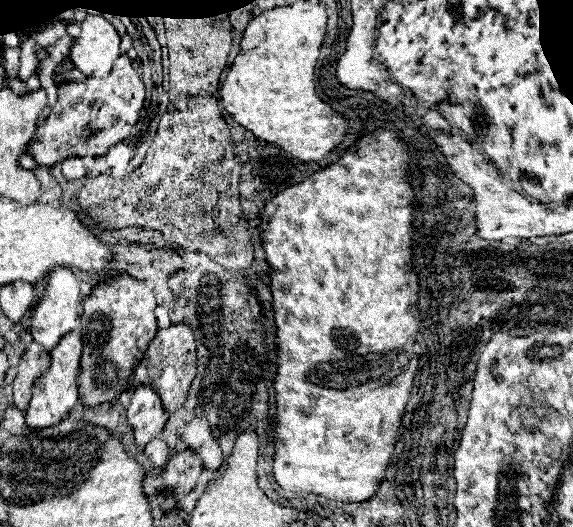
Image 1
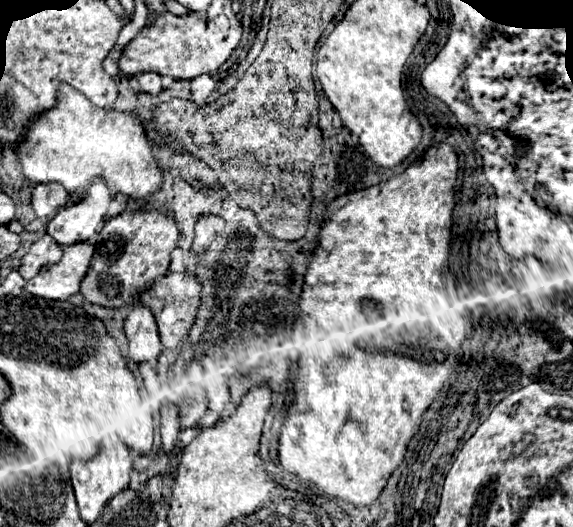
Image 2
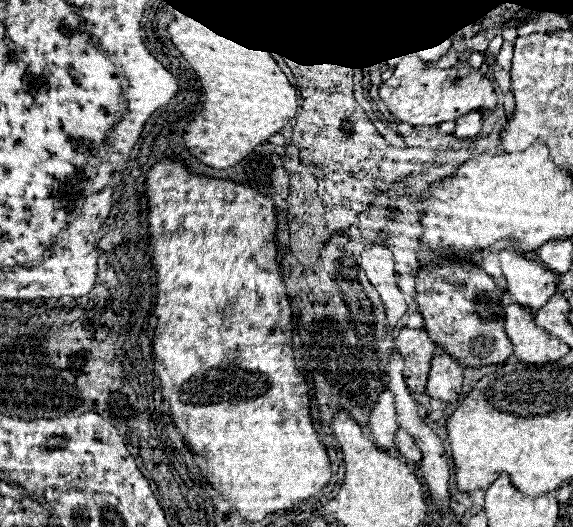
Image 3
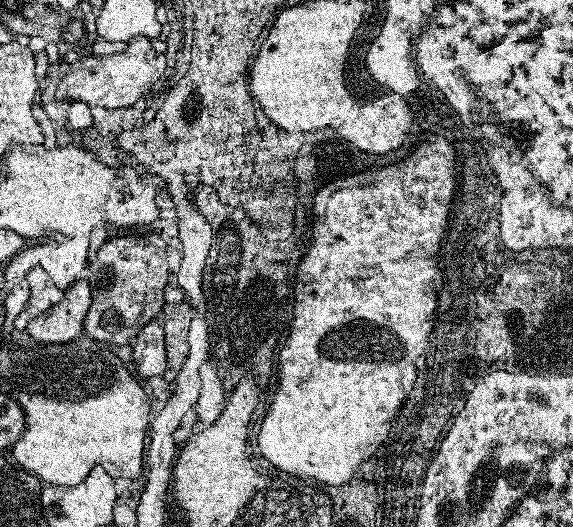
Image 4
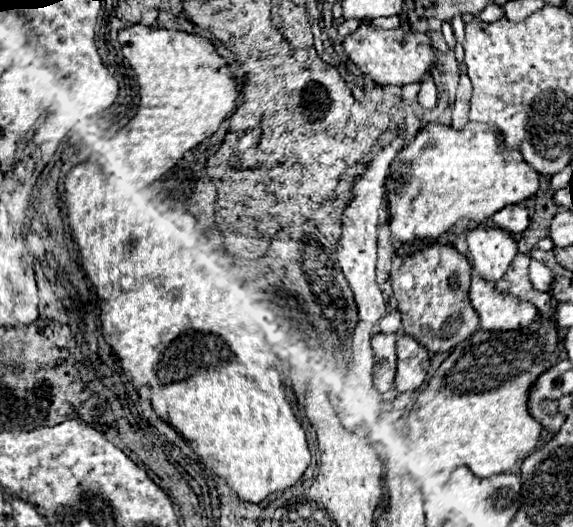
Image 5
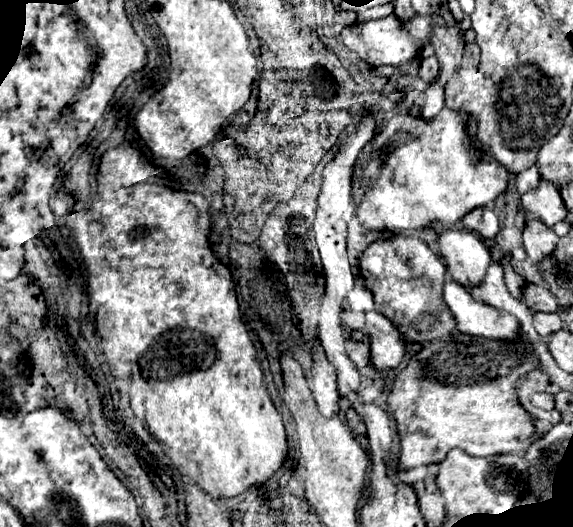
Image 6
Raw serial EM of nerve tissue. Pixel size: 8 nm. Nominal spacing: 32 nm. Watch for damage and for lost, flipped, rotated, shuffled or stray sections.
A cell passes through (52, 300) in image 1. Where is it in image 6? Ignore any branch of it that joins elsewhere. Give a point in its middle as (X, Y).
(465, 259)

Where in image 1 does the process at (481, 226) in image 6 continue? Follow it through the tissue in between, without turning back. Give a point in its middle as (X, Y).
(16, 298)

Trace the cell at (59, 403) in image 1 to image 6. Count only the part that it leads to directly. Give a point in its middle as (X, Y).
(474, 318)

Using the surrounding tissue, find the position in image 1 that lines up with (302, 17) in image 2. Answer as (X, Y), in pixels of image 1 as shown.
(199, 60)

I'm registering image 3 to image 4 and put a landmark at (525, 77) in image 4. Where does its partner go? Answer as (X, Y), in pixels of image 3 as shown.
(48, 132)

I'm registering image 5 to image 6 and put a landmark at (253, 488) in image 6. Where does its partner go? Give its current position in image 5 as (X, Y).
(276, 493)

